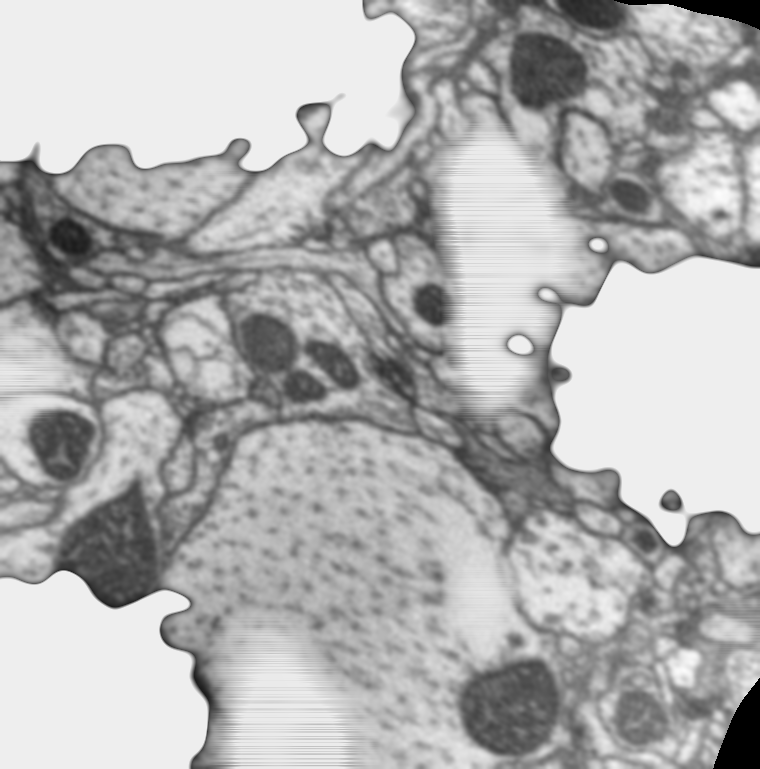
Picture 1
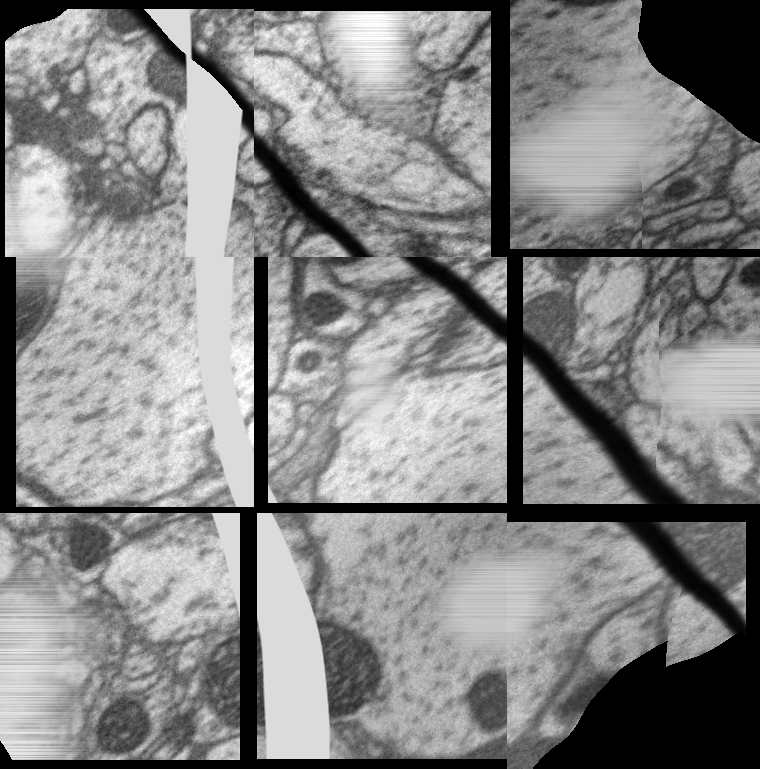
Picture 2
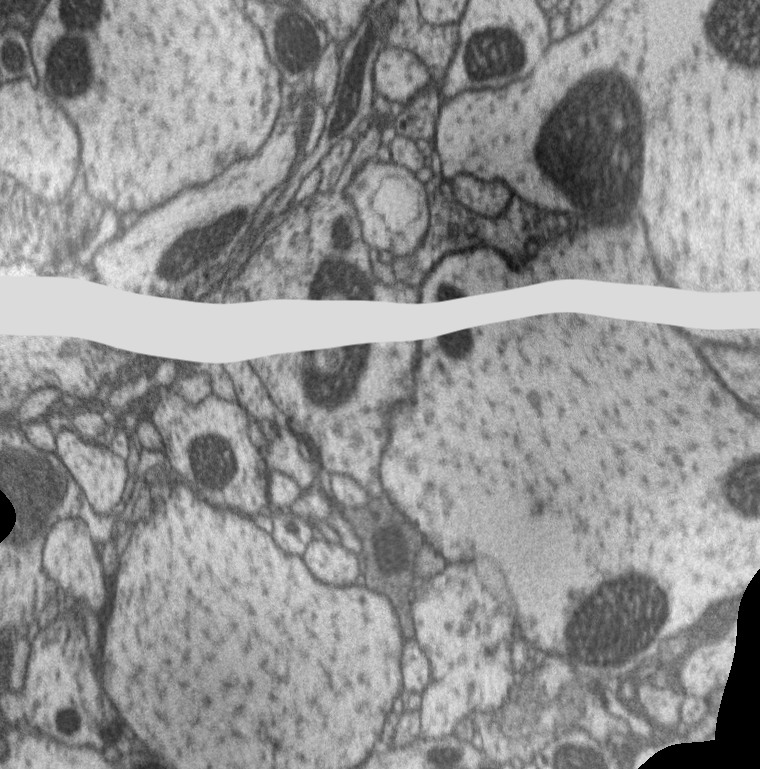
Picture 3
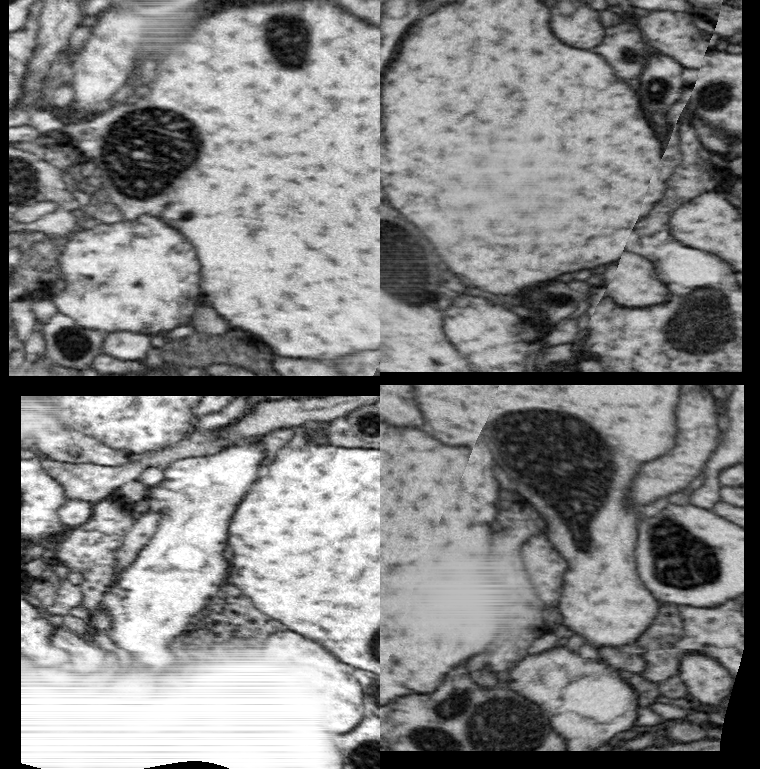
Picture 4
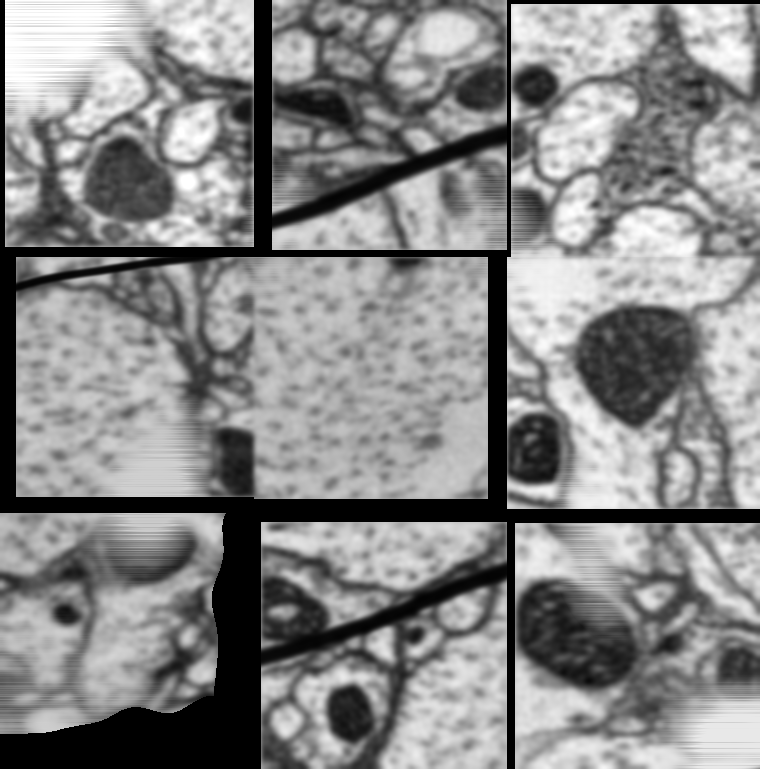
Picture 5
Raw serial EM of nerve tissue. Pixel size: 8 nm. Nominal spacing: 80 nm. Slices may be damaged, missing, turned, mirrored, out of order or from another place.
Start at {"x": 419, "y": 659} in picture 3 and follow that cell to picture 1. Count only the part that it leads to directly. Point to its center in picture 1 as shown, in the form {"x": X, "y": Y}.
{"x": 604, "y": 522}

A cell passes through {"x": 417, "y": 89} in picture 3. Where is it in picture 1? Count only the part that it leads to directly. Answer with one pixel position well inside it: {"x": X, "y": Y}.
{"x": 83, "y": 335}

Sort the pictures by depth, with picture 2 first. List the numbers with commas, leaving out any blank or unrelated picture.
2, 4, 1, 5, 3

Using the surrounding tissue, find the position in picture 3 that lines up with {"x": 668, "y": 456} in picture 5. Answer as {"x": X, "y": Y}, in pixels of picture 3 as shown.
{"x": 502, "y": 188}

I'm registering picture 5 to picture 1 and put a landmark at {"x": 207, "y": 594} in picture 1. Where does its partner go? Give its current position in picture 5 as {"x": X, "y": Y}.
{"x": 758, "y": 358}

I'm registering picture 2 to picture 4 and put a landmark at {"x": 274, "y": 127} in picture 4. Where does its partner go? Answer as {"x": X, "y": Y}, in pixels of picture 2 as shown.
{"x": 441, "y": 637}

